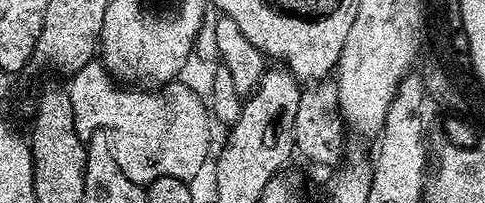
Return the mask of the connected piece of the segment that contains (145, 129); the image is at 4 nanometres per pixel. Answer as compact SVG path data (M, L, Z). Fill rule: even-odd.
M95 59L70 78L67 90L79 137L86 141L98 131L108 133L117 165L134 183L146 185L163 176L195 180L211 149L213 121L206 100L180 81L166 84L159 93L117 86Z

